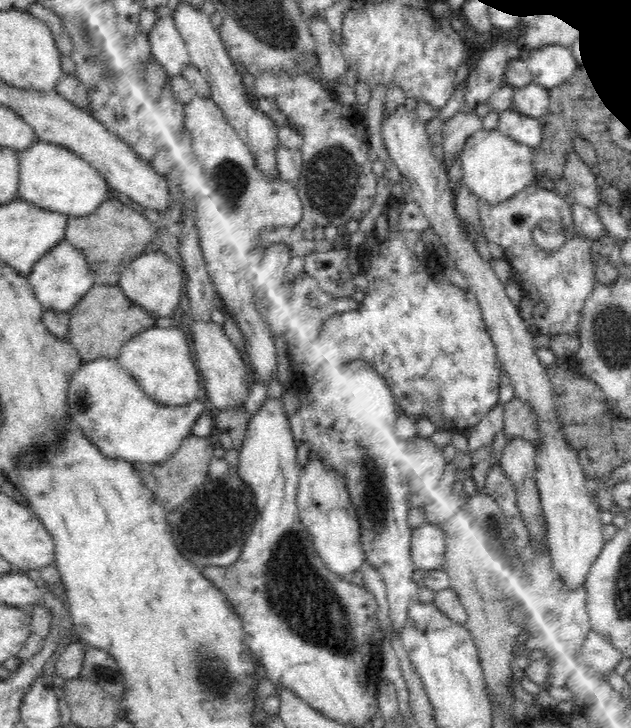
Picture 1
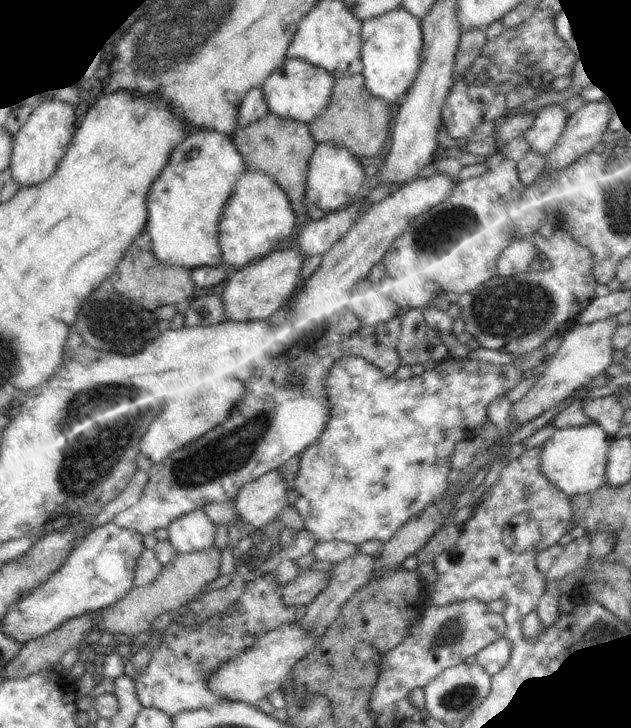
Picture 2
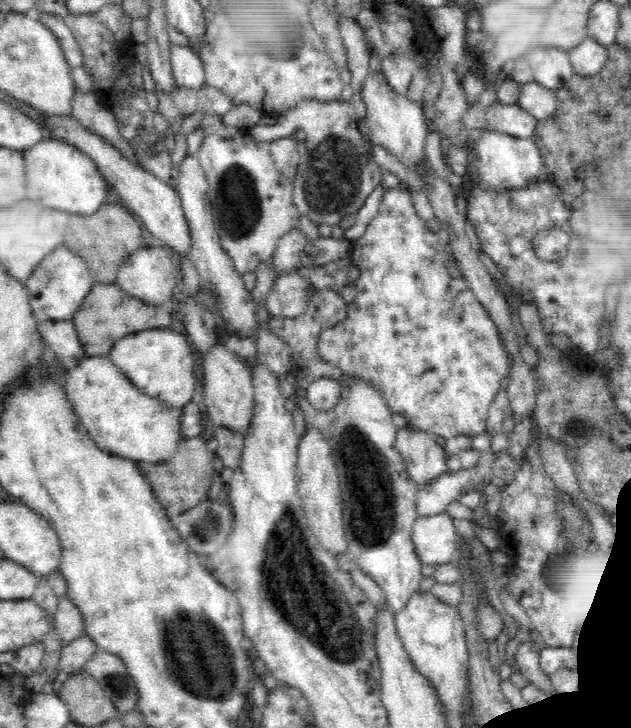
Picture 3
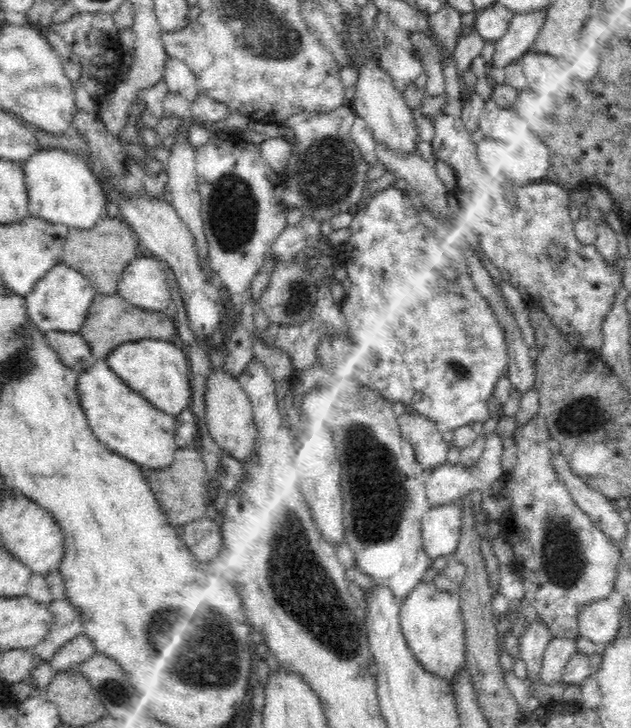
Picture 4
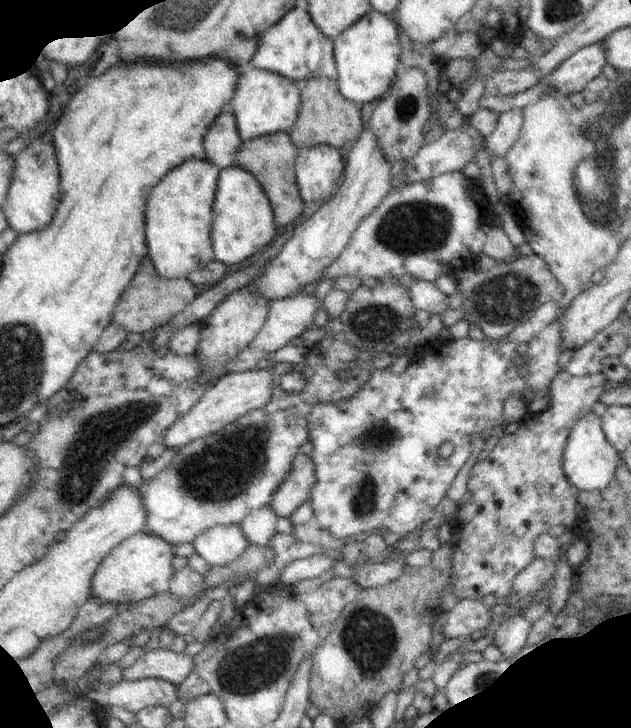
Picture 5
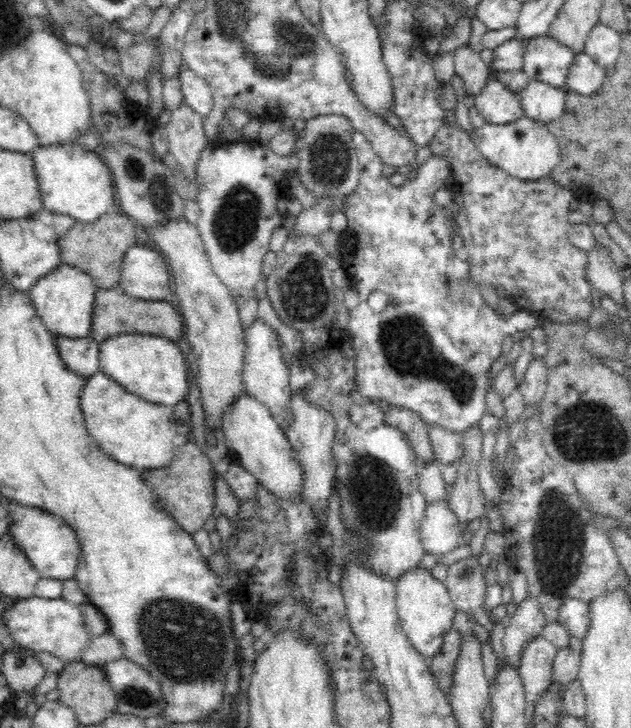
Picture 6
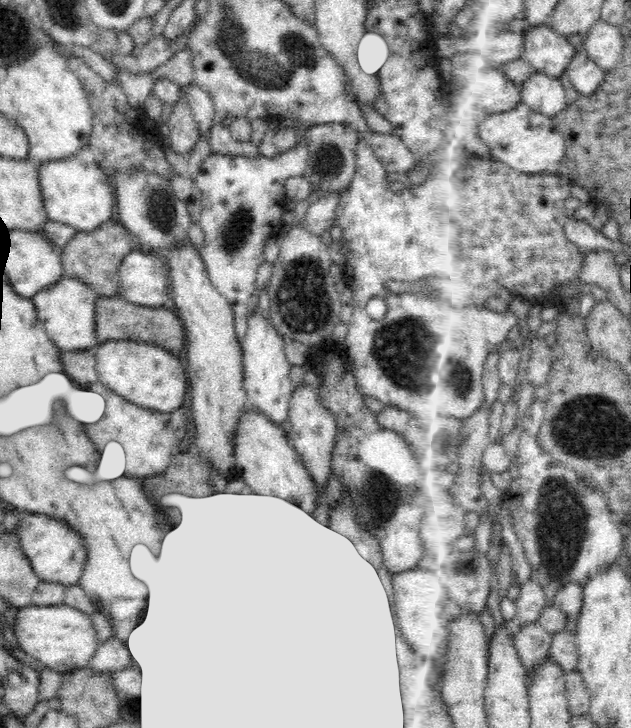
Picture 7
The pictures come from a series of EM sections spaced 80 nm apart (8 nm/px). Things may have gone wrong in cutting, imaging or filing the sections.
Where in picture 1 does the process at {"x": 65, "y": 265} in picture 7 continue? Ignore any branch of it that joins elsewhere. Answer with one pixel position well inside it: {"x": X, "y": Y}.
{"x": 114, "y": 235}

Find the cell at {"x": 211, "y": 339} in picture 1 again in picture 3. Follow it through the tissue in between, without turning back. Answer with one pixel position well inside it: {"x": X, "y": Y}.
{"x": 229, "y": 393}

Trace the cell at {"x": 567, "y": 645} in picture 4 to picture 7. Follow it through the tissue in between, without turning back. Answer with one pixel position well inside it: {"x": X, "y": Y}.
{"x": 533, "y": 643}

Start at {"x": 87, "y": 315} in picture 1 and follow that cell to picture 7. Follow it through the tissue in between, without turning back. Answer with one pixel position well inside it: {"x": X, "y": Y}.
{"x": 116, "y": 320}

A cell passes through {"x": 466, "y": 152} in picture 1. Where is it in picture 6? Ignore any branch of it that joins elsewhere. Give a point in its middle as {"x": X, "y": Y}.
{"x": 525, "y": 148}

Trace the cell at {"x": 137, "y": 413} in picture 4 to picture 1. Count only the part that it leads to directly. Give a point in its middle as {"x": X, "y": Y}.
{"x": 115, "y": 414}

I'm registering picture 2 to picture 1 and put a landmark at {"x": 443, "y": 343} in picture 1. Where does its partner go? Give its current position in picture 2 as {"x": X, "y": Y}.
{"x": 385, "y": 475}

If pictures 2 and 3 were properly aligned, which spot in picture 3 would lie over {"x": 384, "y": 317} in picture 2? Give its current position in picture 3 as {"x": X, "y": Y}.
{"x": 296, "y": 294}

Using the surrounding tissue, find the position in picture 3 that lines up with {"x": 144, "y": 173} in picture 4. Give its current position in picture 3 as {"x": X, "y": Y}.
{"x": 150, "y": 166}

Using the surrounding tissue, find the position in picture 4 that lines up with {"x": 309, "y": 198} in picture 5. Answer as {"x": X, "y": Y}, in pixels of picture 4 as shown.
{"x": 163, "y": 303}

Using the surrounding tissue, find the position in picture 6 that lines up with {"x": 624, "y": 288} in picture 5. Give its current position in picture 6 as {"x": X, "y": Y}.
{"x": 369, "y": 54}

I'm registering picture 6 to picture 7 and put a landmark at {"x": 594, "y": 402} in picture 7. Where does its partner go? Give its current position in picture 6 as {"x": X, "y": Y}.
{"x": 593, "y": 409}

